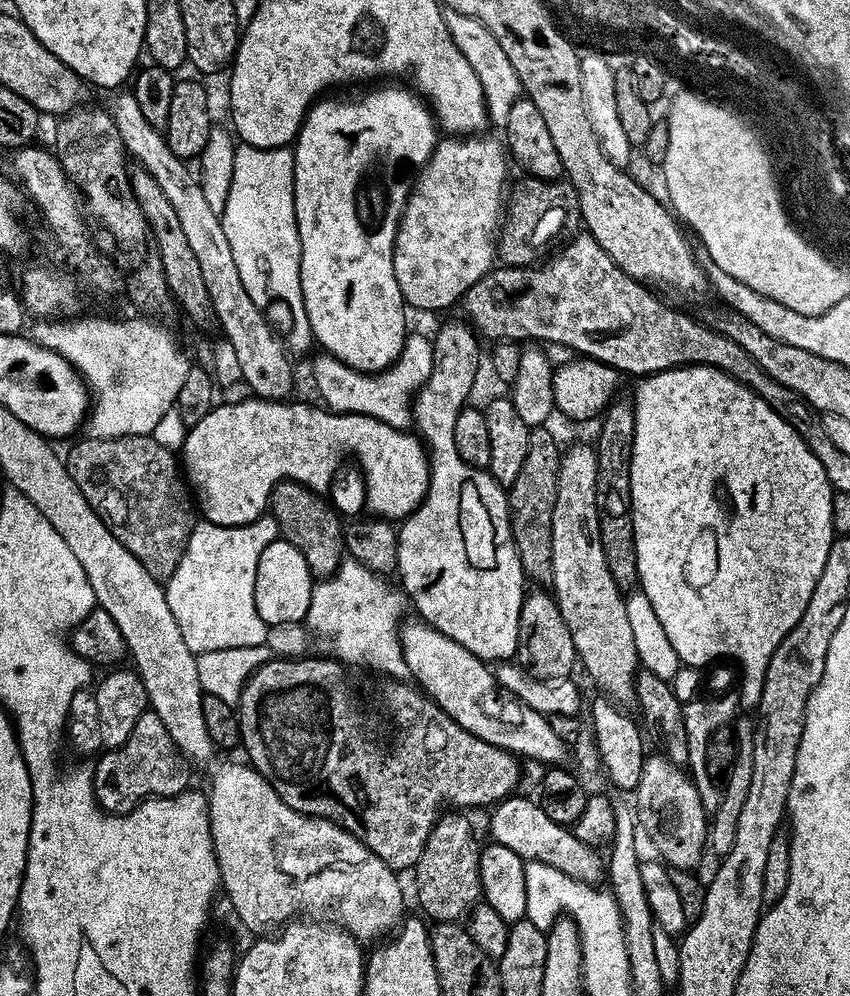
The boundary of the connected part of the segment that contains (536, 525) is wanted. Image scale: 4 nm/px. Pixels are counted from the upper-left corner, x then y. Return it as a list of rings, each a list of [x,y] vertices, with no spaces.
[[[536,426],[529,431],[528,449],[522,462],[522,470],[518,470],[516,480],[510,485],[507,493],[510,519],[512,522],[512,541],[516,543],[516,553],[520,565],[524,568],[524,575],[529,581],[537,580],[538,583],[547,585],[552,579],[552,515],[556,501],[556,482],[560,473],[560,458],[562,448],[556,445],[554,437],[548,433],[544,426]]]

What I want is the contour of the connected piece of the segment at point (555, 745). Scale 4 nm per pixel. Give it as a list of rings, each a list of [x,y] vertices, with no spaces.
[[[413,618],[408,625],[399,629],[400,648],[404,651],[404,663],[409,673],[416,675],[419,687],[431,696],[432,701],[444,711],[462,730],[490,742],[513,754],[534,756],[545,765],[556,766],[566,751],[566,745],[554,734],[549,717],[538,710],[530,710],[510,690],[496,680],[496,673],[479,656],[466,650],[449,636],[443,636],[438,629]]]

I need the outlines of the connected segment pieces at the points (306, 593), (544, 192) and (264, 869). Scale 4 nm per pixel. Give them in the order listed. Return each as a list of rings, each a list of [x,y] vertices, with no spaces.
[[[277,538],[262,550],[254,578],[254,606],[269,626],[273,624],[299,624],[305,619],[312,601],[314,577],[306,566],[306,558],[290,541]]]
[[[532,177],[524,178],[524,186],[520,187],[513,195],[509,195],[506,204],[506,225],[504,231],[507,234],[501,235],[498,252],[499,255],[505,258],[504,262],[507,267],[531,267],[535,260],[544,249],[563,228],[568,216],[572,213],[577,213],[580,208],[578,202],[577,191],[574,190],[571,183],[567,180],[559,181],[543,181]]]
[[[224,764],[214,769],[212,785],[206,788],[208,821],[222,892],[228,895],[237,918],[250,931],[256,932],[252,934],[268,934],[293,918],[319,914],[345,928],[361,942],[376,942],[387,937],[406,916],[404,892],[396,877],[399,875],[345,828],[329,820],[321,820],[319,816],[304,816],[286,806],[261,772],[244,764]]]

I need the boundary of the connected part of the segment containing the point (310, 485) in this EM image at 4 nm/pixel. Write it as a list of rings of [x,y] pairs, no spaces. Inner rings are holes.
[[[249,396],[246,400],[240,400],[238,402],[230,402],[228,404],[220,403],[215,405],[198,423],[191,425],[187,429],[184,443],[180,449],[180,456],[182,459],[182,468],[193,490],[197,505],[202,505],[202,512],[205,516],[207,523],[214,525],[226,525],[232,527],[234,525],[248,525],[252,521],[259,520],[263,517],[263,514],[267,511],[270,504],[270,497],[273,489],[278,483],[285,480],[293,480],[297,484],[303,485],[305,488],[310,489],[312,492],[319,492],[321,494],[327,493],[327,489],[333,485],[334,482],[334,467],[339,463],[338,458],[340,452],[346,452],[348,454],[354,453],[362,470],[362,484],[366,486],[366,502],[373,515],[382,517],[387,520],[407,519],[408,515],[414,511],[414,509],[420,507],[420,504],[425,498],[425,494],[428,493],[429,488],[429,474],[431,472],[431,465],[428,462],[427,449],[423,444],[423,441],[415,434],[408,433],[408,430],[398,429],[391,424],[383,423],[381,420],[370,418],[369,415],[354,414],[353,412],[341,412],[336,413],[331,410],[327,410],[325,407],[310,406],[302,402],[294,402],[295,400],[276,401],[276,400],[264,400],[257,396]]]

